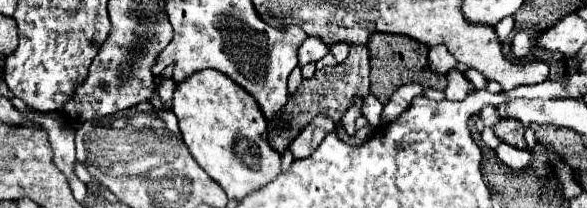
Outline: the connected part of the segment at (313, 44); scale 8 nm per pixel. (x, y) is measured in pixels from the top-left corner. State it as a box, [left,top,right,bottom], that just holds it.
[299,38,329,66]

